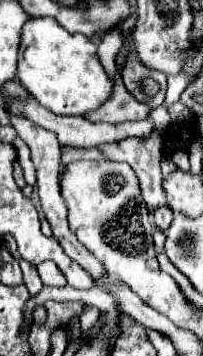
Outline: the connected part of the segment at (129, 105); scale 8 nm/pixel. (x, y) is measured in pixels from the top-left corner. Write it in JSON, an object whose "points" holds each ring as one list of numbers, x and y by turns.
{"points":[[116,69,114,75,114,93,100,111,90,111,86,119,102,121,102,123,124,123,124,121,136,121,136,119,148,119,152,107,148,103,142,103,134,99,134,95,124,87,122,83,122,71]]}

